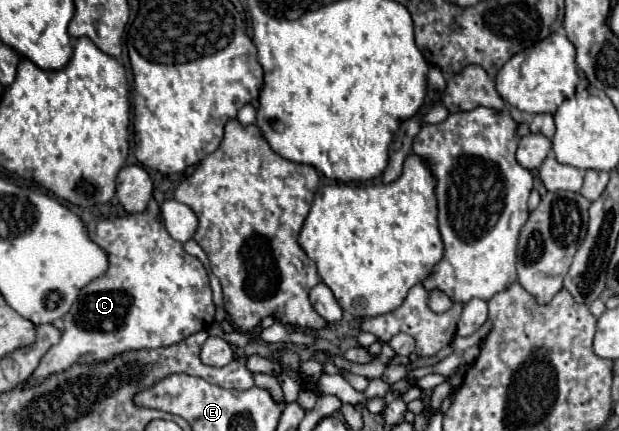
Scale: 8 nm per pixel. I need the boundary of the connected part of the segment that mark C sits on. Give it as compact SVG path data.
M155 199L149 201L143 213L117 217L101 221L93 233L93 241L105 249L109 257L109 269L103 277L91 281L73 303L71 311L63 317L65 331L61 341L47 351L41 359L35 373L29 377L29 383L45 379L51 371L65 371L71 363L91 363L111 359L129 349L157 349L183 341L185 337L207 329L215 319L215 305L211 299L211 287L207 271L197 257L185 253L183 245L175 241L161 223L161 211Z

